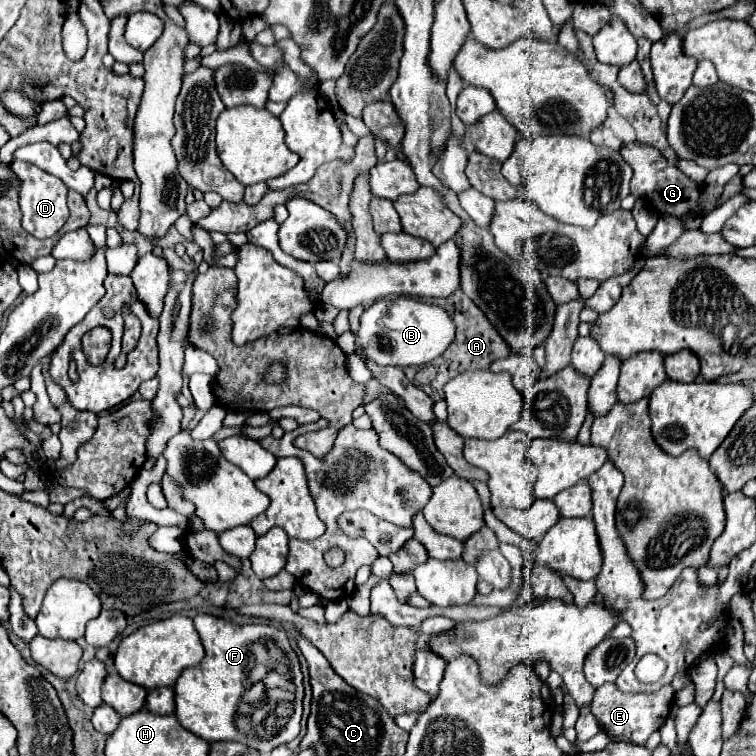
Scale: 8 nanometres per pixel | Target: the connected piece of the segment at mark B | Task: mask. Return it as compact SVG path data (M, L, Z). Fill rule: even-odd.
M381 298L361 316L357 344L381 366L421 366L441 356L455 338L455 324L441 306L425 304L415 298Z

